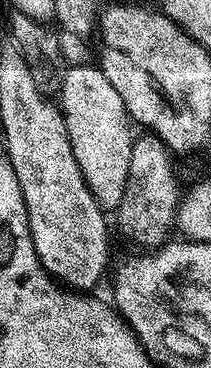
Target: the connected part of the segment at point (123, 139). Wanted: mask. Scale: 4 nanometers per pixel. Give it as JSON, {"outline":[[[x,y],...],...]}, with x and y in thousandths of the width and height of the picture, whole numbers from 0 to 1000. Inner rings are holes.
{"outline":[[[445,174],[351,179],[308,201],[299,193],[280,228],[275,285],[341,386],[346,427],[436,516],[436,538],[455,538],[493,571],[555,568],[569,538],[588,538],[635,383],[635,348],[588,272],[536,242],[479,185]]]}

